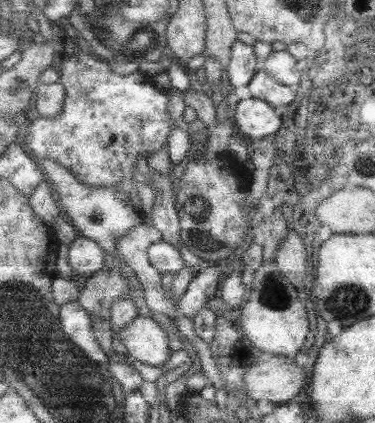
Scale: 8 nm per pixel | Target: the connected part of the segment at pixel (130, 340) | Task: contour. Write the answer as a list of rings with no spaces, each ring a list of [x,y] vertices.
[[[140,313],[130,326],[119,330],[129,357],[150,366],[162,366],[170,360],[173,350],[165,327],[147,313]]]

